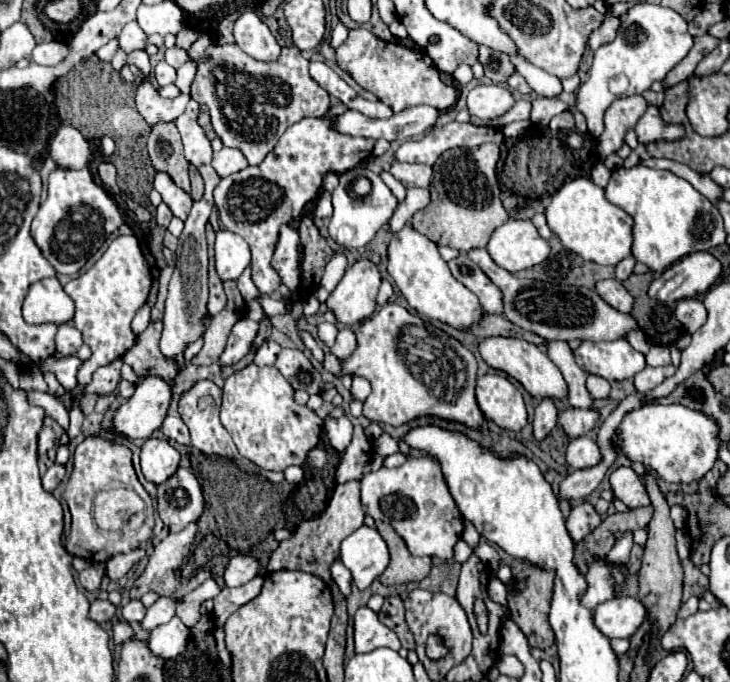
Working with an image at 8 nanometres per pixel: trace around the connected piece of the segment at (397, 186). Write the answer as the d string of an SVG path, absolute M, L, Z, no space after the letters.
M383 170L379 176L381 176L381 180L393 190L393 194L395 194L395 196L399 198L399 202L401 202L401 200L405 198L405 186L403 186L399 180L395 180L387 170Z

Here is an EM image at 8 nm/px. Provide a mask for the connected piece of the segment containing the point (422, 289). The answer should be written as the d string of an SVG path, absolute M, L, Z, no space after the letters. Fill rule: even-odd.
M405 224L403 230L393 234L387 246L387 272L395 280L407 304L415 308L417 314L421 316L441 320L453 328L463 330L479 322L481 316L485 314L483 308L479 306L477 296L453 278L447 262L441 258L437 250L437 244L429 240L425 234L417 232L411 224Z

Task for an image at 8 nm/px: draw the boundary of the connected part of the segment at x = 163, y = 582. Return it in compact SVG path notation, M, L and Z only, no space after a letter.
M189 524L185 530L169 534L155 546L145 572L135 580L131 588L131 598L141 598L145 592L151 590L157 592L159 596L171 596L173 600L185 596L175 594L175 590L181 588L181 584L175 580L175 570L189 556L191 544L195 542L195 532L197 524Z

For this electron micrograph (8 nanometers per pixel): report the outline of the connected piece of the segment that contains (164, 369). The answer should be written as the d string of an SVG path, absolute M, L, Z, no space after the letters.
M161 322L149 324L147 330L139 334L137 344L131 350L127 350L123 362L129 364L135 370L135 374L139 374L141 378L159 376L165 382L171 382L177 376L177 366L171 360L167 360L159 350L162 330Z

